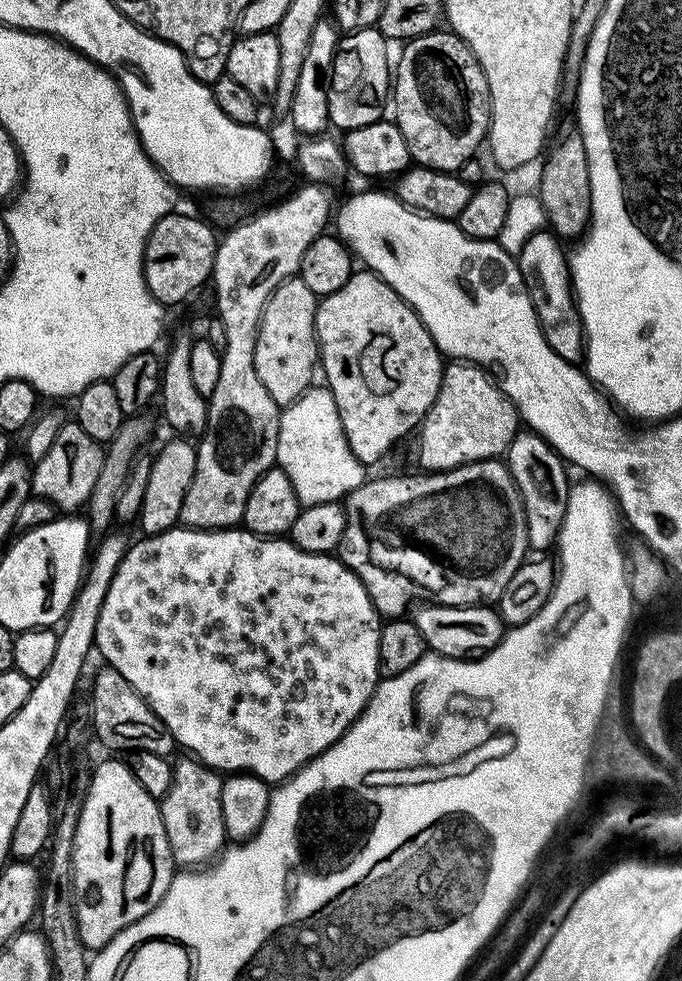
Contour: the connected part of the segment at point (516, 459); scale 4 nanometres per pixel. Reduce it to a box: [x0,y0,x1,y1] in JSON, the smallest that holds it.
[506,430,570,537]

